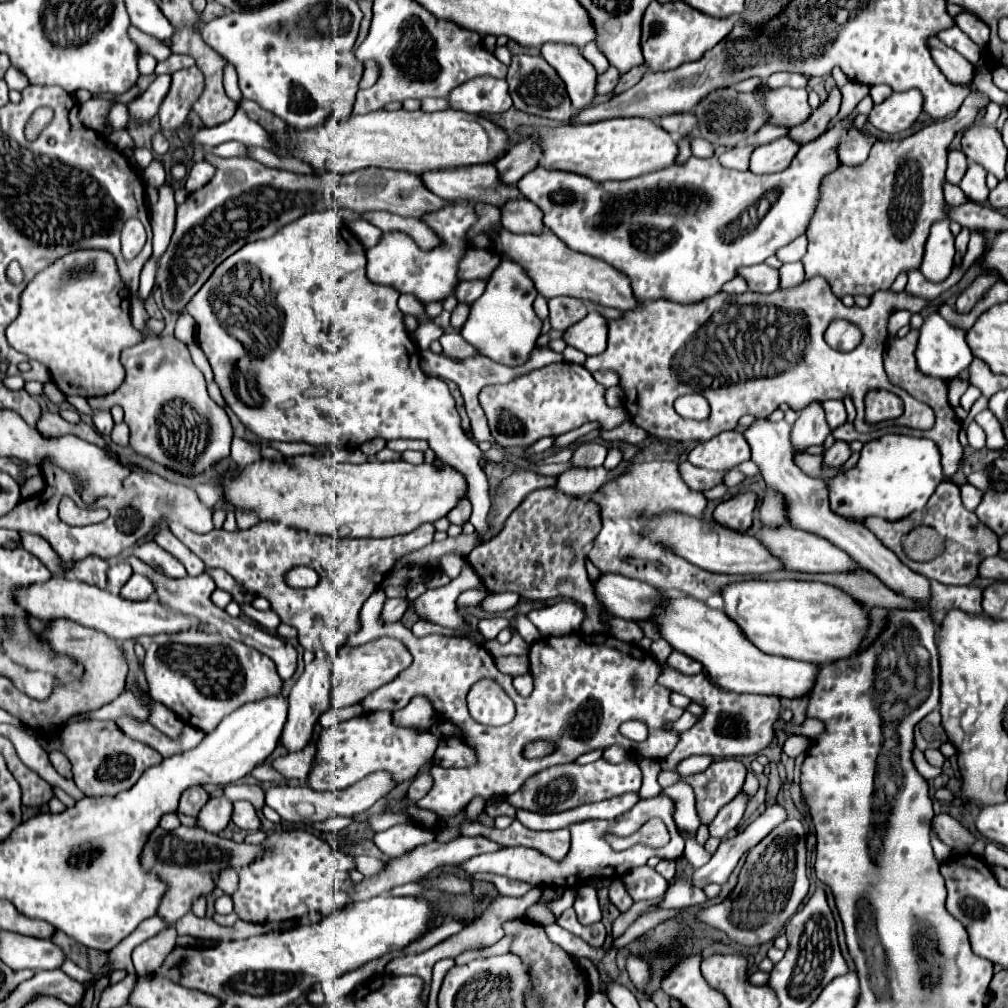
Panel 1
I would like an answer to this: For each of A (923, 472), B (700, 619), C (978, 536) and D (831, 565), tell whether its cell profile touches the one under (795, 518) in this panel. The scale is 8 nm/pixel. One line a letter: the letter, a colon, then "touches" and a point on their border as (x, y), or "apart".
A: touches (836, 512)
B: apart
C: touches (894, 553)
D: touches (824, 539)

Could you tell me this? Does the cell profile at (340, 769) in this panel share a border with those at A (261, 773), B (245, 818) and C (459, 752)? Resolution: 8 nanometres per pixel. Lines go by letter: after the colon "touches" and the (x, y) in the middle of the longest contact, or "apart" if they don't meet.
A: apart
B: apart
C: touches (436, 748)

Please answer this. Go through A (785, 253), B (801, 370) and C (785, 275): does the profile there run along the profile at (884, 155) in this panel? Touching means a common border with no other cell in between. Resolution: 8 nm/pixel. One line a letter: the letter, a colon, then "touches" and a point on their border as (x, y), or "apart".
A: touches (806, 247)
B: touches (827, 285)
C: touches (803, 269)

